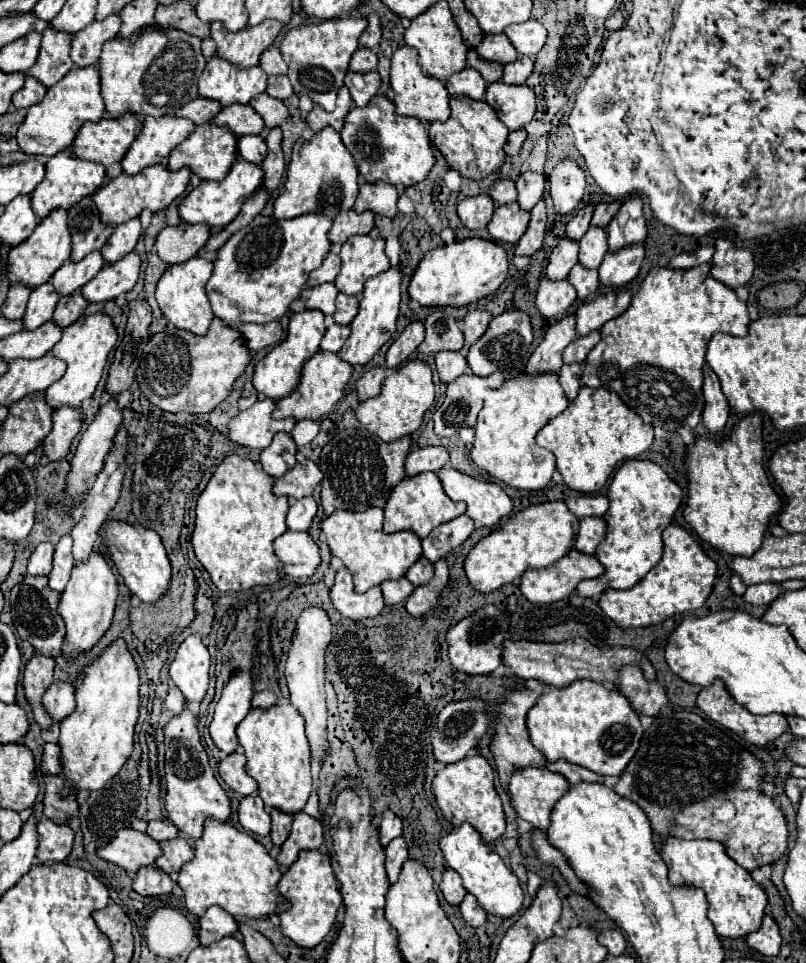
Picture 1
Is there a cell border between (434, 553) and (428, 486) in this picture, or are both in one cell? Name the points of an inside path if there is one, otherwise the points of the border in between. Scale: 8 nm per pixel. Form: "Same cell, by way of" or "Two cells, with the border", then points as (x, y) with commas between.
Two cells, with the border (421, 539), (429, 536), (437, 526), (464, 515)

